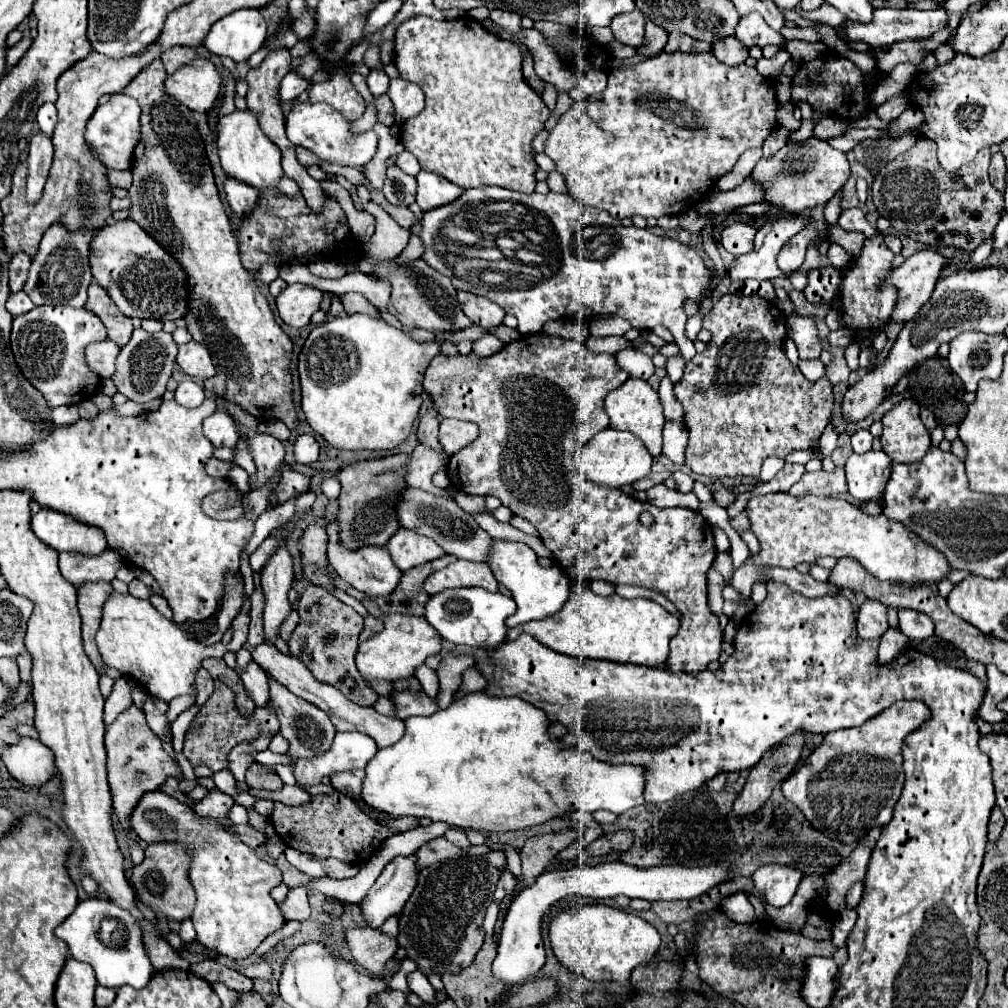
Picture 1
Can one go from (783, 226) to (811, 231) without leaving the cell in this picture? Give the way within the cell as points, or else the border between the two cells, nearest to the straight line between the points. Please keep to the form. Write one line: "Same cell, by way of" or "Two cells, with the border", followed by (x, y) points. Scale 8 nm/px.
Two cells, with the border (785, 276), (778, 267), (777, 254), (795, 234), (801, 232), (807, 225)

